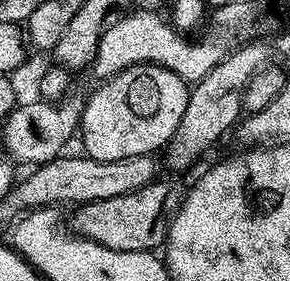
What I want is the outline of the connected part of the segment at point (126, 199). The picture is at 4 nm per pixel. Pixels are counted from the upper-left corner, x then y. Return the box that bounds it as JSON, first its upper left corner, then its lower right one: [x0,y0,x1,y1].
[73,181,170,252]

